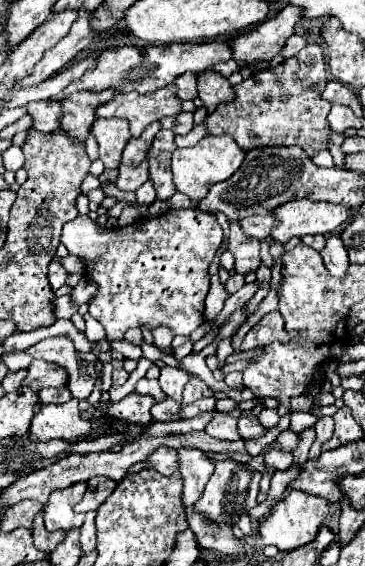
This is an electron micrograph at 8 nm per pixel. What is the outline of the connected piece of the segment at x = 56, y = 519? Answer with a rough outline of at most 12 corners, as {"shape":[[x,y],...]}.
{"shape":[[86,483],[52,493],[44,505],[44,525],[68,531],[82,526],[84,515],[72,507],[84,497]]}

